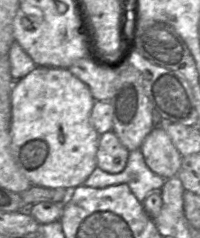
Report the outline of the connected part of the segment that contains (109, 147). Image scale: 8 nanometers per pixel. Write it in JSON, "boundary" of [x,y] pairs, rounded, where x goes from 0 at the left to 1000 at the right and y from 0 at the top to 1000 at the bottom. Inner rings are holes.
{"boundary":[[[560,546],[505,563],[485,630],[485,702],[555,731],[610,723],[635,689],[645,634]]]}

